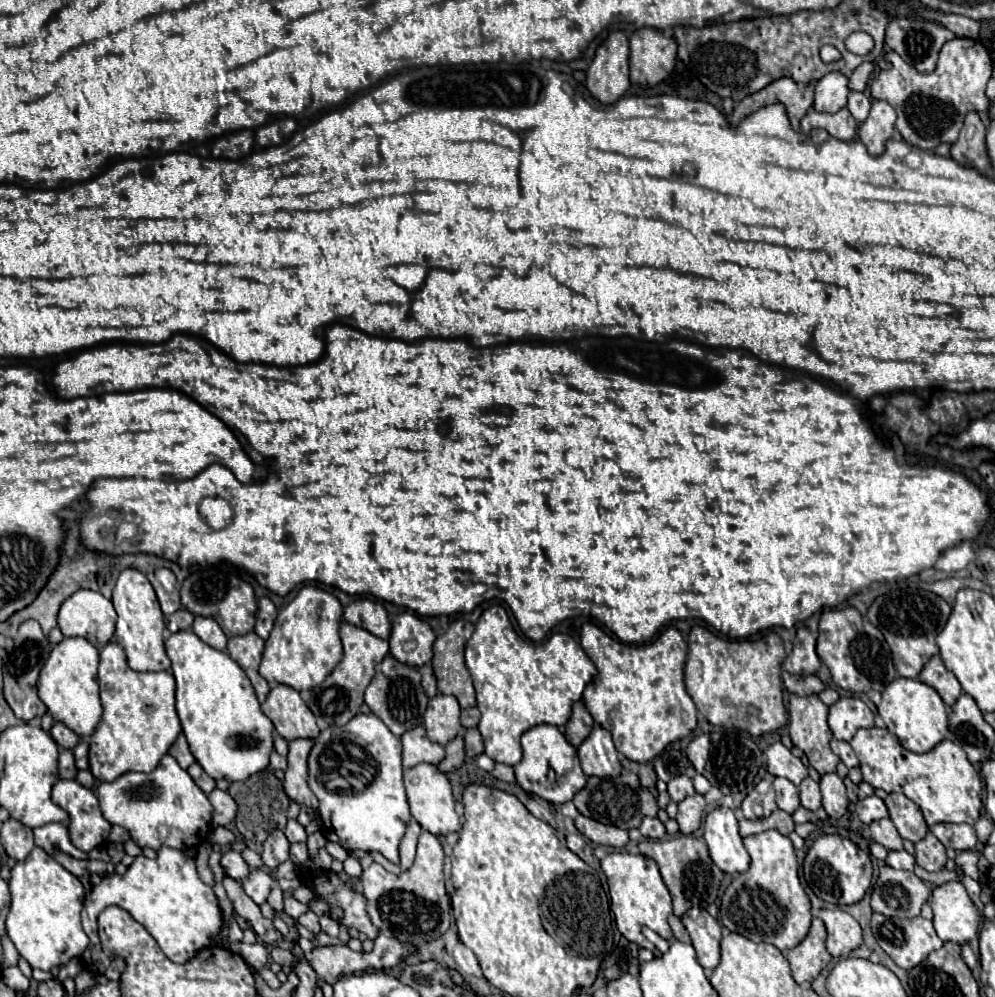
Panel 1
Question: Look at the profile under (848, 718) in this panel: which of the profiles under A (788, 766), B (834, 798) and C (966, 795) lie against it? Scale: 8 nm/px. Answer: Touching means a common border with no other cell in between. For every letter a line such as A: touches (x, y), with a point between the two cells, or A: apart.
A: apart
B: apart
C: touches (860, 728)

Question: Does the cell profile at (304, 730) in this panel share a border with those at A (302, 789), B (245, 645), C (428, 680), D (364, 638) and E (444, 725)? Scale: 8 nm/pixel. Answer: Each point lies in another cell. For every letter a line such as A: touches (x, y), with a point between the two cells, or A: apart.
A: touches (301, 738)
B: touches (267, 694)
C: apart
D: touches (309, 709)
E: apart

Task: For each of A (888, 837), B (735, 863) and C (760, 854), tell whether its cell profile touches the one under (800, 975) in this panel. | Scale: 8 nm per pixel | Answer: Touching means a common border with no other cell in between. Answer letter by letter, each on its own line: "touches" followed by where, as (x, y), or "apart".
A: apart
B: apart
C: touches (803, 937)

